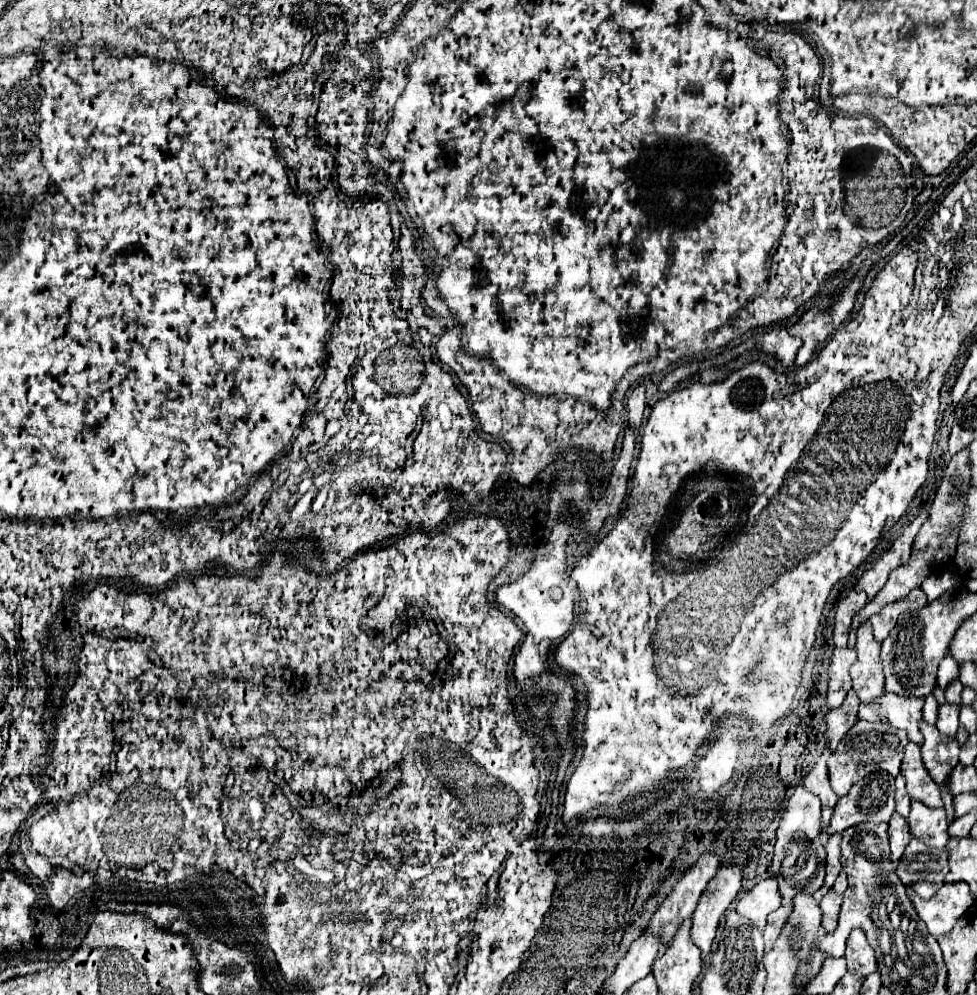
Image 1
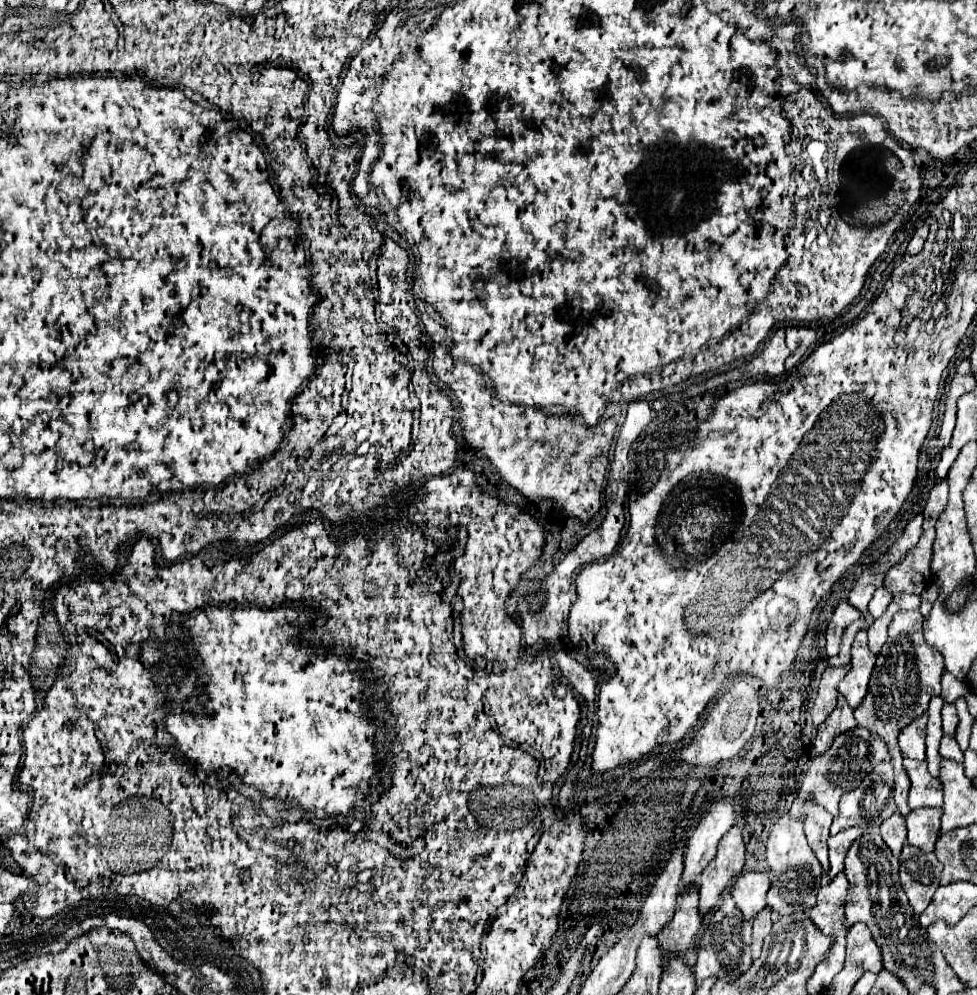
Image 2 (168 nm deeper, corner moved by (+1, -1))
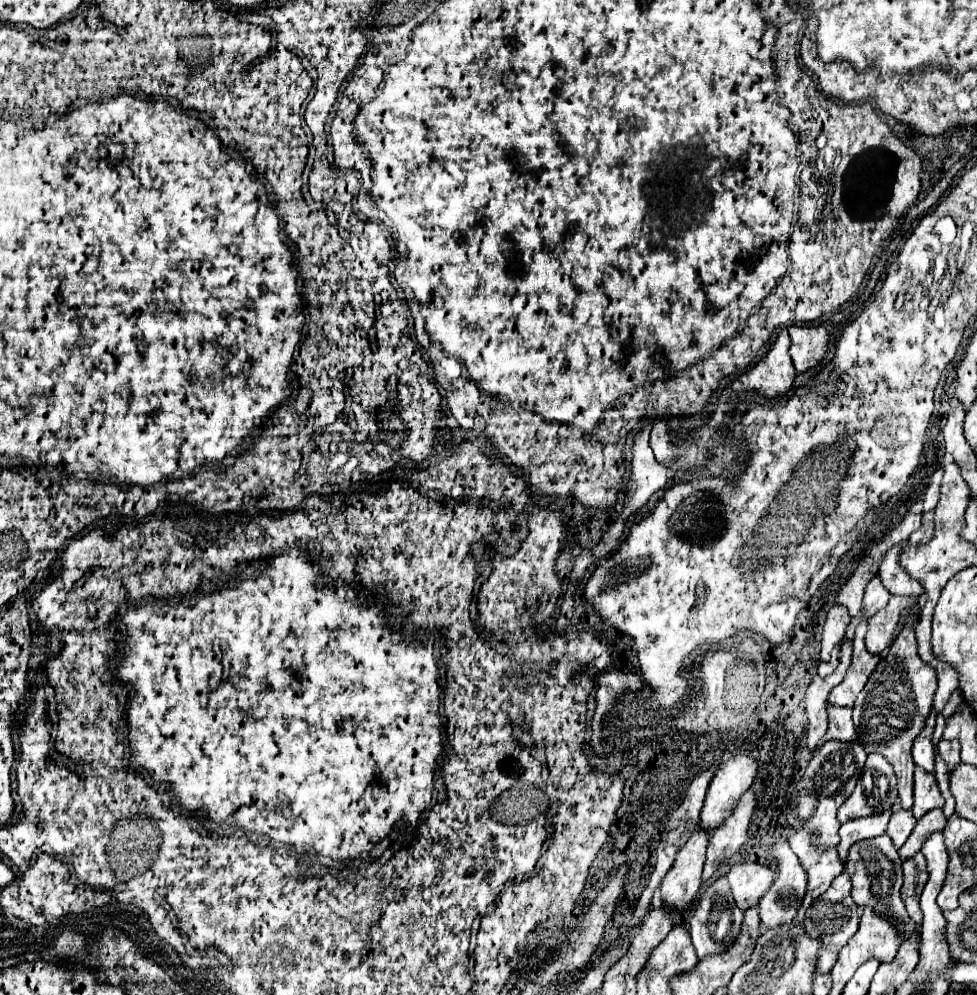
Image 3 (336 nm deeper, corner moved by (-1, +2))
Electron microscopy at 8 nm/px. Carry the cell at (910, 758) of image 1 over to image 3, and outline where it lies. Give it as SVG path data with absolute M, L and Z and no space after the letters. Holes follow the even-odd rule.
M916 766L916 772L914 772L914 806L912 806L914 816L920 818L920 816L924 816L924 812L928 812L932 808L942 808L942 806L944 806L944 798L940 796L934 774Z

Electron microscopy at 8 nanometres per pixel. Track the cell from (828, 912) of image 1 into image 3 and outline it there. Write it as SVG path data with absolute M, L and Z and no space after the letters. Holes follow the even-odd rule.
M844 872L844 874L840 874L840 876L830 884L830 888L828 888L822 896L818 896L818 898L812 902L812 906L806 910L806 918L804 918L806 934L824 940L824 946L822 946L822 952L820 952L820 958L818 958L818 968L816 968L818 974L830 974L830 972L832 972L832 966L836 964L842 946L844 946L844 944L856 934L856 930L858 930L860 916L858 916L858 906L854 904L852 896L850 896L850 888L852 888L850 876Z

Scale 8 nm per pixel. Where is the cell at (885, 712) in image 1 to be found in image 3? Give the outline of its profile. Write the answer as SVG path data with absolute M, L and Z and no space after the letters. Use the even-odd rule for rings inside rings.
M930 712L926 726L922 728L922 732L916 736L914 746L912 746L912 756L914 762L922 768L926 768L928 772L934 772L934 748L932 748L932 730L934 730L934 720L936 720L936 712Z

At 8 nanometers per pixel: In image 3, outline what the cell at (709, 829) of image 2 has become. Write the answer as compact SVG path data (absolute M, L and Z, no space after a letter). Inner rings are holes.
M734 756L716 772L700 812L700 826L706 834L712 834L732 816L738 800L752 786L754 776L756 762L750 756Z

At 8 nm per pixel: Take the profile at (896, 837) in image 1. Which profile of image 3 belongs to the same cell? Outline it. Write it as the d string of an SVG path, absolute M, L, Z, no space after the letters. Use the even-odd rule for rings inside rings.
M896 810L888 822L888 830L886 834L892 838L894 846L900 850L904 846L904 842L908 840L908 836L912 834L916 824L916 818L912 816L910 810Z

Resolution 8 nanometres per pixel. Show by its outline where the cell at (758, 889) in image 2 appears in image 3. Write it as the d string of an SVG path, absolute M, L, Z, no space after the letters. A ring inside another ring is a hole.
M732 866L726 878L734 890L736 904L742 910L748 910L758 906L764 892L768 892L774 880L774 872L766 866Z

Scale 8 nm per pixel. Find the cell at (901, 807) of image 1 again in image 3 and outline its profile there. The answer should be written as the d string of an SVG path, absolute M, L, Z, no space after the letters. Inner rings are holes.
M912 606L910 620L912 624L902 624L900 634L894 638L888 654L880 658L878 666L874 668L868 684L858 694L854 702L854 724L858 732L860 744L864 744L866 752L878 752L882 754L896 772L898 778L898 796L904 810L912 808L912 774L914 774L914 762L912 762L912 742L918 736L920 728L924 728L924 720L930 714L932 700L938 688L936 682L936 670L928 666L918 654L916 634L914 626L918 622L918 610L920 606Z

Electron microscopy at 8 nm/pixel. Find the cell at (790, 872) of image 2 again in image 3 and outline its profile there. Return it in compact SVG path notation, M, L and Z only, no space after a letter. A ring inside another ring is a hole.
M780 838L770 848L776 864L778 864L778 878L770 886L770 890L760 900L760 920L774 928L784 922L792 922L796 916L792 916L804 900L806 886L808 886L808 874L802 868L800 860L792 852L786 838Z

